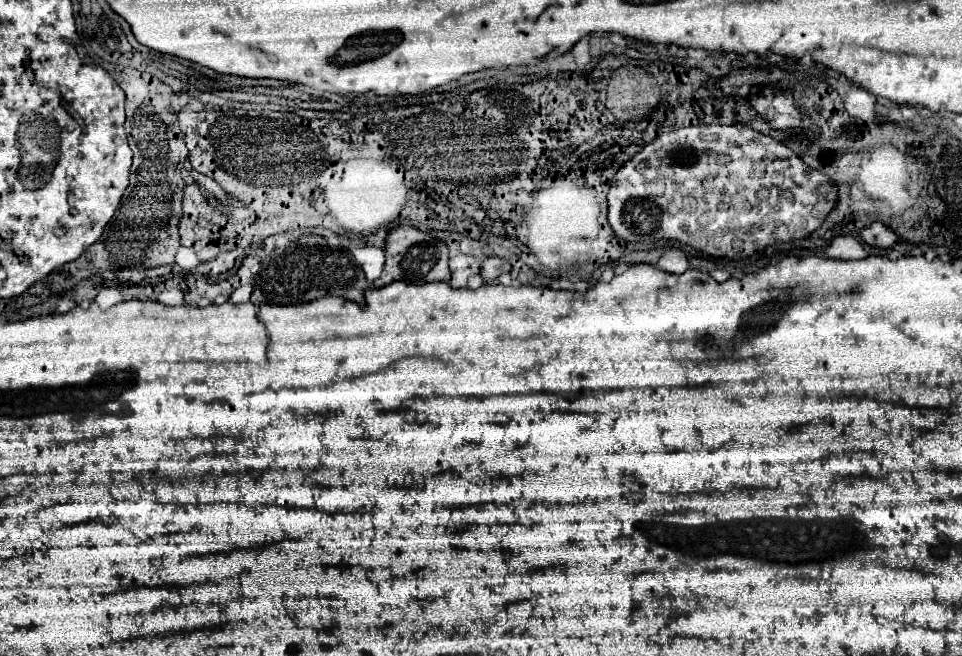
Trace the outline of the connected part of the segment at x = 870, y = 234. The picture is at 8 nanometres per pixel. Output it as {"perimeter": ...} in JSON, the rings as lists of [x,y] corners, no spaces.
{"perimeter":[[[876,221],[876,223],[868,225],[868,227],[864,227],[864,229],[860,231],[860,237],[862,237],[862,241],[866,241],[868,245],[878,247],[878,249],[890,249],[890,247],[894,247],[896,241],[898,241],[898,235],[896,235],[888,225],[884,225],[884,223],[880,223],[880,221]]]}

